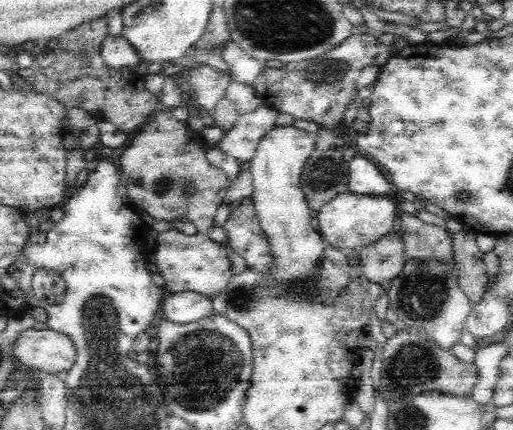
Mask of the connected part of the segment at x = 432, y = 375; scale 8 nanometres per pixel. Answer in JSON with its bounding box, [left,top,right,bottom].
[373,329,478,403]

